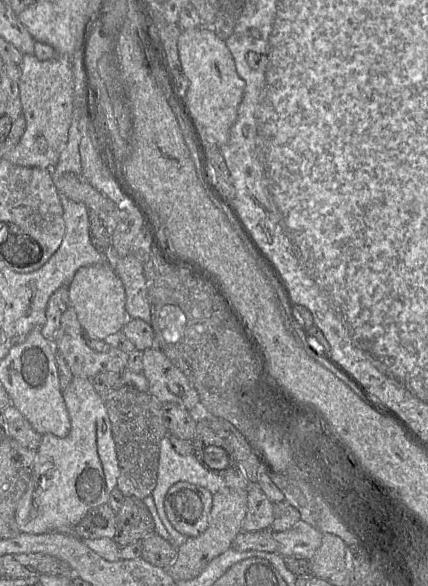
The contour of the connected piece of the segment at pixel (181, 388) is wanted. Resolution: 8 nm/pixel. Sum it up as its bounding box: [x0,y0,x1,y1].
[143,347,200,412]

